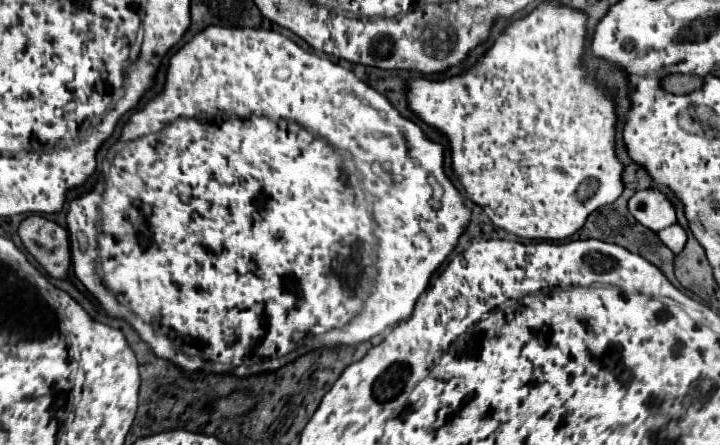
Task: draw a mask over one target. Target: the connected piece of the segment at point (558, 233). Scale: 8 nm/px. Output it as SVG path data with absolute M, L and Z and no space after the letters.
M543 2L539 4L529 16L515 20L507 26L507 30L497 38L497 42L493 44L493 48L489 48L489 52L477 62L477 66L473 70L463 72L457 78L447 78L441 82L431 82L427 78L415 78L409 80L409 92L407 92L407 100L409 100L409 108L429 126L441 130L449 142L451 142L451 158L453 158L453 170L459 176L465 192L469 194L469 198L479 204L485 214L491 218L491 222L515 236L527 238L527 240L563 240L569 238L571 234L575 234L587 220L587 216L597 210L603 204L611 204L615 202L621 192L623 192L623 182L621 182L621 172L623 172L623 164L617 160L615 156L615 112L613 112L613 102L609 98L609 94L595 86L595 80L591 80L587 76L587 70L581 68L581 54L583 54L583 42L585 42L585 14L555 4L555 2Z

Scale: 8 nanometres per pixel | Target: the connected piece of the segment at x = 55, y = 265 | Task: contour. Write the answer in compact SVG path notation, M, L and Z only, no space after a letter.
M30 214L19 224L19 238L51 278L69 278L71 260L65 228L39 214Z

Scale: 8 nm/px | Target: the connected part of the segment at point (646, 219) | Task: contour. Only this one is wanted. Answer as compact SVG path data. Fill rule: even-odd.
M653 188L635 192L633 198L627 202L627 210L639 224L653 232L659 232L677 222L673 204L665 198L663 192Z

